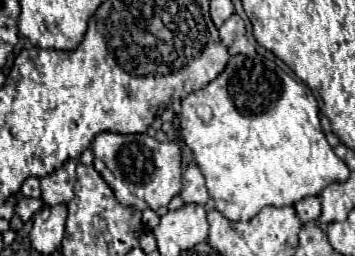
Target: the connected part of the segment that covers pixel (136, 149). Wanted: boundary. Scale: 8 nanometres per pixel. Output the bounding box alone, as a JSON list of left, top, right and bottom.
[91,133,183,209]

